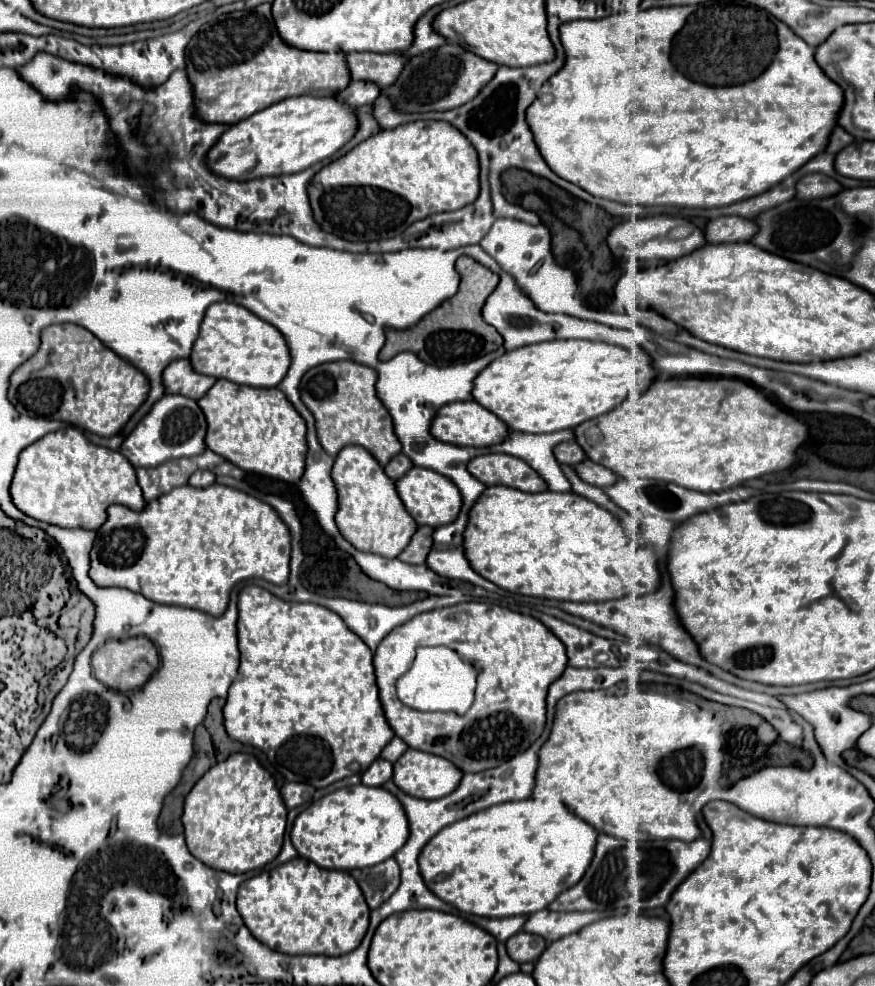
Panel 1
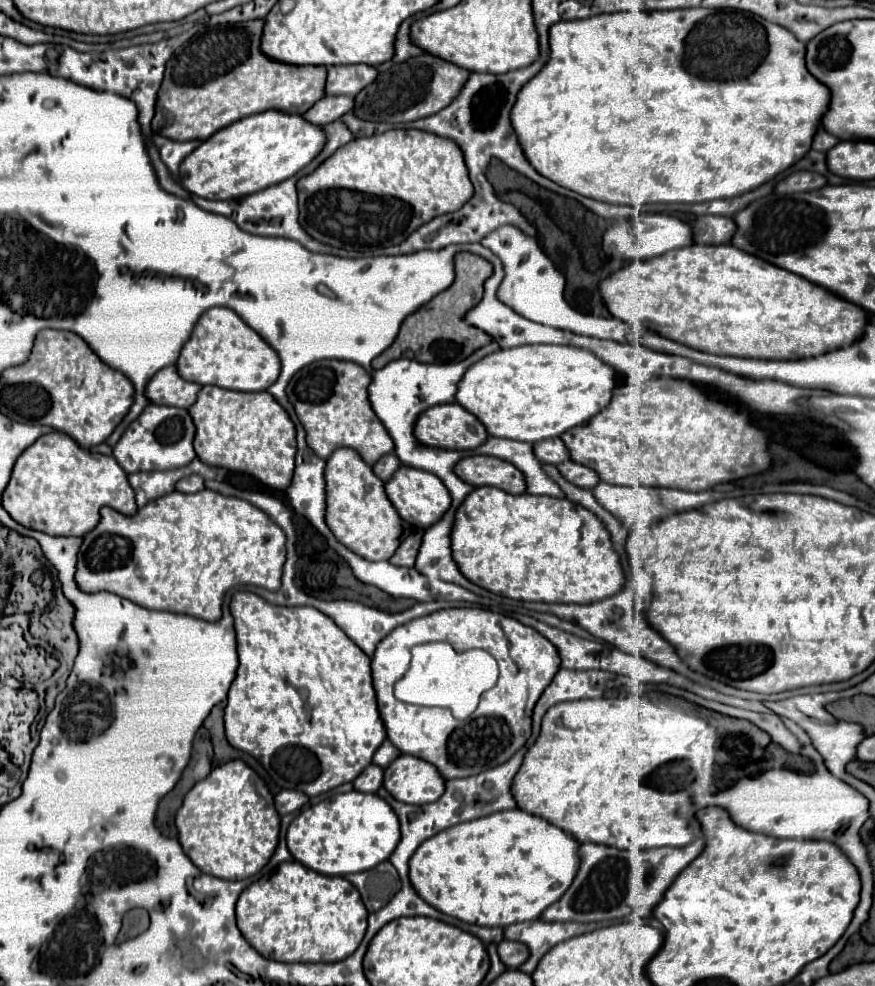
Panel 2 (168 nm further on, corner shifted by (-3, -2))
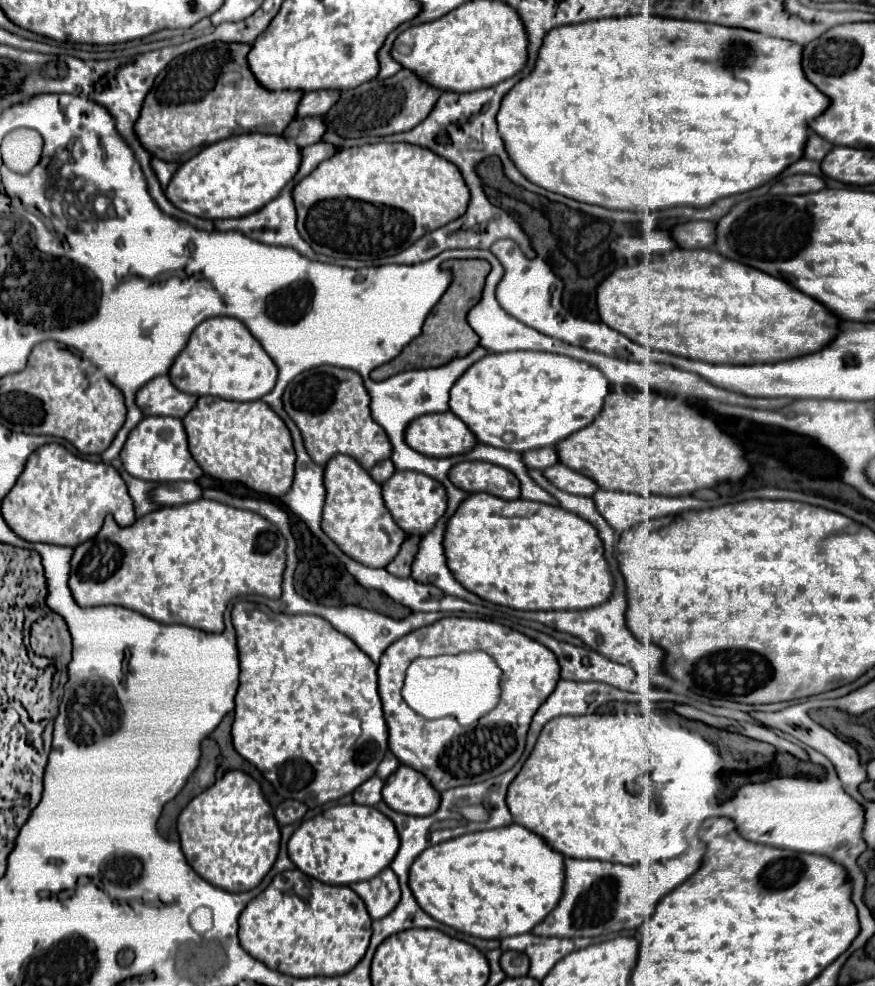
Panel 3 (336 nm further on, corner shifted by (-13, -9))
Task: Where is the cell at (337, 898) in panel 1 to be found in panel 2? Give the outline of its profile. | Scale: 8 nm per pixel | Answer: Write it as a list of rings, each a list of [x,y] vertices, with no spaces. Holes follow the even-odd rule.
[[[282,862],[276,872],[252,882],[236,902],[236,920],[242,936],[264,958],[276,962],[338,962],[350,956],[364,938],[368,910],[358,890],[342,876],[318,874],[300,862]]]

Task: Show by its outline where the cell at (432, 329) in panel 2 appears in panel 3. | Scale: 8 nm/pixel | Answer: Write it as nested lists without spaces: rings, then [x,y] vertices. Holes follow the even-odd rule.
[[[452,259],[452,261],[444,263],[442,267],[446,267],[446,269],[450,269],[454,273],[452,285],[448,287],[448,291],[442,295],[438,305],[426,317],[422,333],[414,341],[410,341],[396,359],[392,359],[390,363],[374,369],[370,373],[372,379],[382,381],[382,379],[388,379],[388,377],[392,377],[392,375],[396,375],[400,371],[406,371],[406,369],[442,367],[442,365],[450,363],[456,357],[466,357],[468,353],[472,353],[474,347],[478,347],[478,335],[470,331],[466,315],[482,299],[484,281],[486,281],[492,267],[484,259]],[[462,323],[466,323],[466,325],[462,325]]]

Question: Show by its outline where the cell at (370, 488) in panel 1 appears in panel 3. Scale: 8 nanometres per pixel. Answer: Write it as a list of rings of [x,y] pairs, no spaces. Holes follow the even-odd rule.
[[[336,455],[324,471],[326,505],[322,529],[354,561],[372,567],[386,567],[400,551],[406,533],[396,525],[382,499],[382,485],[376,483],[364,467],[352,457]]]

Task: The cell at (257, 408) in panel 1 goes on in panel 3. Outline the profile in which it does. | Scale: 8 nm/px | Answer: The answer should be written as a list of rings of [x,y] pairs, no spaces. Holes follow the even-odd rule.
[[[200,397],[196,407],[184,417],[184,427],[190,439],[188,441],[190,453],[198,461],[198,465],[204,469],[204,473],[222,481],[244,483],[250,489],[270,497],[282,497],[290,491],[294,481],[294,463],[296,463],[292,435],[286,423],[264,401],[240,403],[240,401],[230,401],[222,397]]]

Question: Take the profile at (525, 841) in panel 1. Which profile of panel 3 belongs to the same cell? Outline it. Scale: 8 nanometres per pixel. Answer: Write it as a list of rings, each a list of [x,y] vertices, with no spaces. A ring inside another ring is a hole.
[[[512,823],[508,827],[468,833],[428,847],[410,867],[410,889],[418,905],[436,921],[482,939],[504,939],[530,933],[560,903],[566,881],[564,855],[556,853],[542,837]]]

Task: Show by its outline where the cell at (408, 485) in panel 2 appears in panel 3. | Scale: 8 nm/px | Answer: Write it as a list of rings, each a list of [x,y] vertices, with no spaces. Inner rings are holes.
[[[396,471],[384,485],[382,485],[382,497],[392,513],[394,521],[408,533],[408,535],[426,535],[434,529],[436,521],[446,513],[448,507],[448,495],[440,481],[418,473],[418,471]]]

